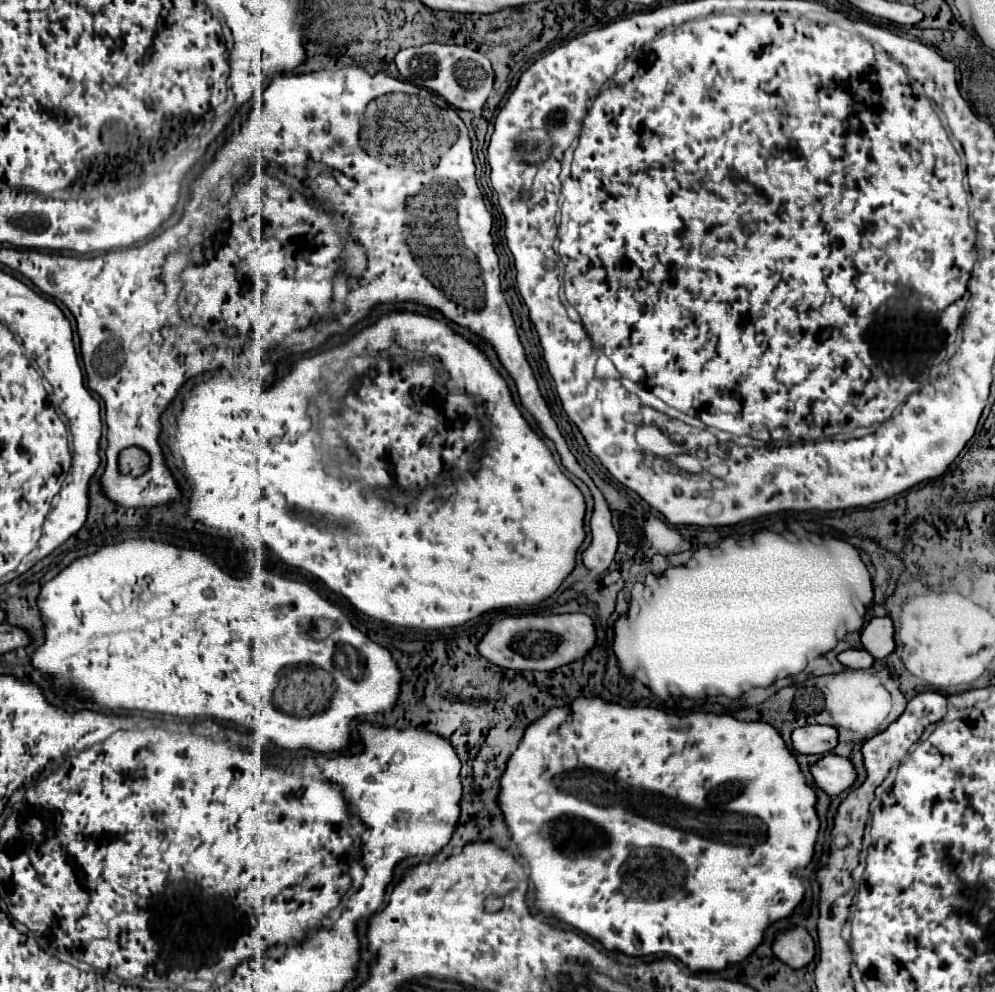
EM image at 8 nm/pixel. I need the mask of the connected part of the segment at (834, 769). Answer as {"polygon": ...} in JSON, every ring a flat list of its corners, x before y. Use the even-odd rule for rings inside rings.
{"polygon":[[830,753,822,757,816,765,812,765,812,775,816,785,824,789,830,797,838,797,846,789,850,789,858,777,852,761,848,757]]}

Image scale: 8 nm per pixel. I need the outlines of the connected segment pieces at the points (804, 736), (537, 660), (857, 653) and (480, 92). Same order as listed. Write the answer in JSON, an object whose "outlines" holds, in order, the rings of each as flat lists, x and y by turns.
{"outlines":[[[808,725,794,729,792,745,798,753,818,753,824,755,834,751,838,745,838,731,830,725]],[[584,613,568,615,518,615,496,621,478,643,482,657,498,667,516,671,552,671,590,653,596,645,596,629,592,617]],[[848,649,838,655,838,661,848,669,870,669,874,665,874,657,864,649]],[[428,43,412,49,402,49,396,55,396,67,398,73,412,85,426,87,438,95,442,95,450,105,456,109,466,111,480,111,486,97,492,91,494,71,490,67,490,61,486,55,458,45,440,45,440,43]]]}

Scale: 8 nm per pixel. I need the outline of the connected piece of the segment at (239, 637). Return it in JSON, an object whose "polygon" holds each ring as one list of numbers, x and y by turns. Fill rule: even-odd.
{"polygon":[[150,539,122,541,118,545,106,545,100,551,96,551,94,555,76,559,58,577,48,581,40,591,38,607,40,607,40,613,42,613,42,621,46,625,46,643,40,649,36,649,36,653,32,655,32,665,36,669,40,669,44,675,54,675,56,687,60,687,60,685,76,687,80,695,84,695,84,697,88,697,88,699,92,699,92,701,96,701,96,703,100,703,102,707,108,707,108,709,124,707,124,709,142,709,142,711,166,713,166,715,174,715,174,717,202,717,204,715,204,717,234,721,234,723,254,731,258,747,266,747,266,745,274,743,274,745,284,747,284,749,306,747,306,749,314,749,314,751,320,751,320,753,344,749,350,743,350,735,348,735,350,723,356,717,362,717,362,715,390,711,396,703,398,693,400,693,402,675,400,675,392,655,384,647,380,647,378,643,370,641,364,633,354,629,350,625,348,617,338,607,330,605,316,591,312,591,306,583,292,580,282,574,272,573,270,569,266,569,262,565,254,567,246,577,234,579,228,573,224,573,208,555,204,555,196,549,178,549,174,545,166,545,166,543,158,543,158,541,150,541],[288,665,314,665,314,667,320,667,328,673,334,673,336,691,334,691,332,703,326,711,322,711,314,717,300,717,298,719,298,717,288,715,288,713,274,707,274,703,272,703,274,689,278,687,278,679]]}

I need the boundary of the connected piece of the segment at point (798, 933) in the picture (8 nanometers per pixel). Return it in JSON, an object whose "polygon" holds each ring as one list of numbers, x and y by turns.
{"polygon":[[804,927,784,931,772,945,774,955,792,969,802,969,814,961,816,947,810,933]]}

